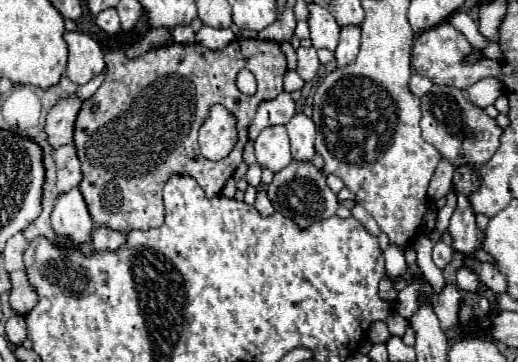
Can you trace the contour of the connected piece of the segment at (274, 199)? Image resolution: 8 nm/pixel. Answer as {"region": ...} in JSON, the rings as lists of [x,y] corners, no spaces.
{"region":[[[292,161],[288,167],[278,171],[274,181],[268,185],[268,199],[278,213],[292,219],[300,229],[310,227],[314,221],[332,217],[338,209],[336,193],[326,185],[326,173],[312,161]]]}

